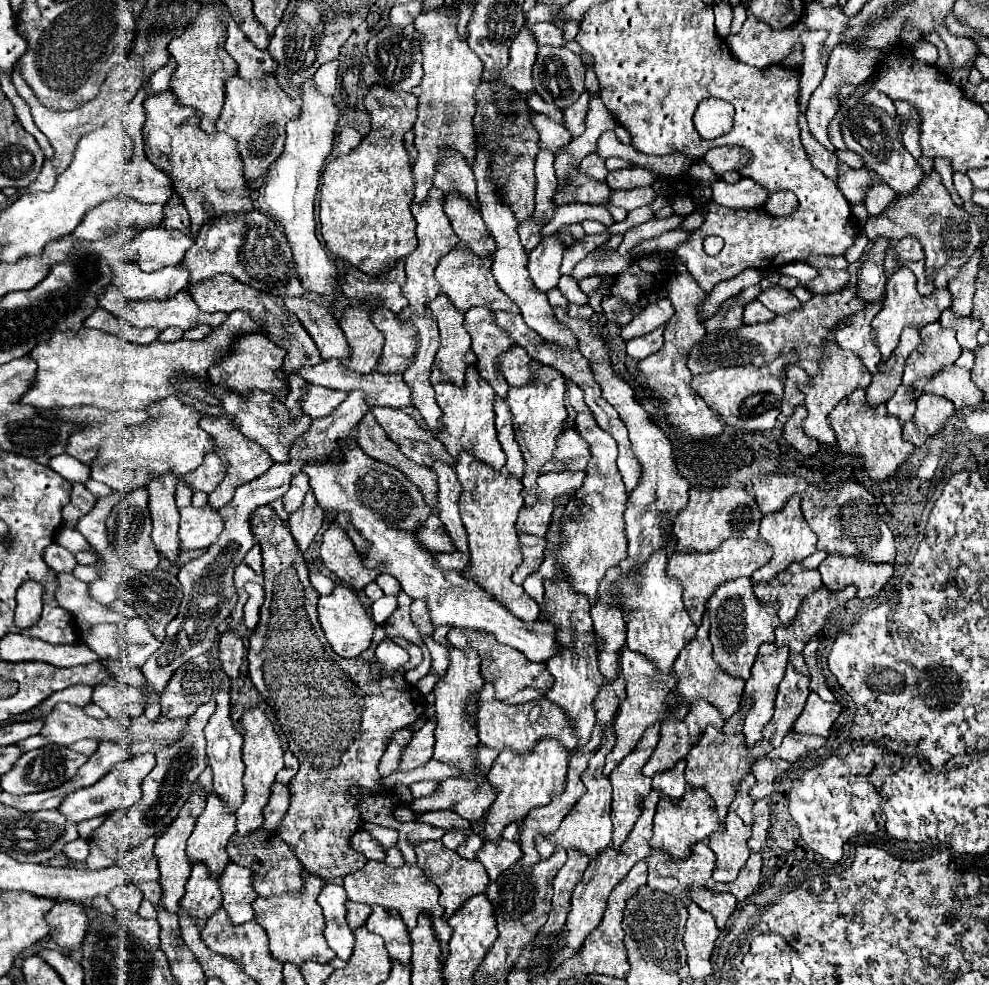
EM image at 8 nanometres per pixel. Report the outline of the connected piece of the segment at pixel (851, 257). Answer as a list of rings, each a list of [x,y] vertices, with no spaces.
[[[859,230],[859,232],[857,232],[857,244],[853,244],[853,246],[845,252],[845,258],[847,258],[849,262],[857,262],[857,260],[863,256],[863,252],[867,250],[867,244],[869,244],[869,238],[865,236],[863,230]]]

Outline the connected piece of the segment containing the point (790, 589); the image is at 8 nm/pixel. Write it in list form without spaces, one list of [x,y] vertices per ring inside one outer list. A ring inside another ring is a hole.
[[[791,564],[787,570],[783,570],[777,578],[769,582],[755,582],[751,578],[753,590],[757,598],[765,606],[779,602],[779,618],[781,624],[791,624],[793,618],[797,616],[797,610],[801,606],[801,600],[817,586],[821,586],[821,576],[819,570],[809,570],[803,564]]]

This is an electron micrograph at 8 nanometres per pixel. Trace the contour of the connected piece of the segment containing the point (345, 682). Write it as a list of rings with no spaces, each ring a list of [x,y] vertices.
[[[259,506],[251,518],[251,530],[257,538],[263,554],[263,576],[265,576],[265,602],[261,606],[261,620],[257,632],[251,634],[249,644],[249,676],[255,688],[263,694],[265,702],[273,708],[279,724],[289,740],[289,750],[299,758],[299,772],[289,782],[291,804],[277,826],[277,834],[293,848],[299,862],[309,874],[315,874],[323,880],[345,878],[347,874],[365,866],[365,856],[349,848],[349,836],[359,830],[363,824],[361,814],[355,810],[355,804],[361,796],[347,796],[347,788],[355,782],[361,782],[363,788],[377,788],[377,764],[385,752],[387,742],[395,730],[411,726],[427,708],[425,696],[411,684],[403,680],[407,668],[415,668],[421,662],[419,646],[393,638],[395,644],[407,650],[409,662],[397,668],[391,676],[381,676],[375,668],[375,648],[387,638],[383,626],[377,626],[371,646],[357,658],[341,658],[333,652],[317,618],[317,598],[319,592],[309,582],[307,562],[301,550],[295,544],[295,538],[271,506]]]

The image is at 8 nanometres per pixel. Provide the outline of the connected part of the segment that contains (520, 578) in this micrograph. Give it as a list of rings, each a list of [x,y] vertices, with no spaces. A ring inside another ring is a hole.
[[[519,534],[519,546],[523,552],[523,562],[517,566],[513,574],[513,582],[521,584],[527,576],[539,570],[543,562],[543,550],[545,550],[545,538],[531,536],[531,534]]]

